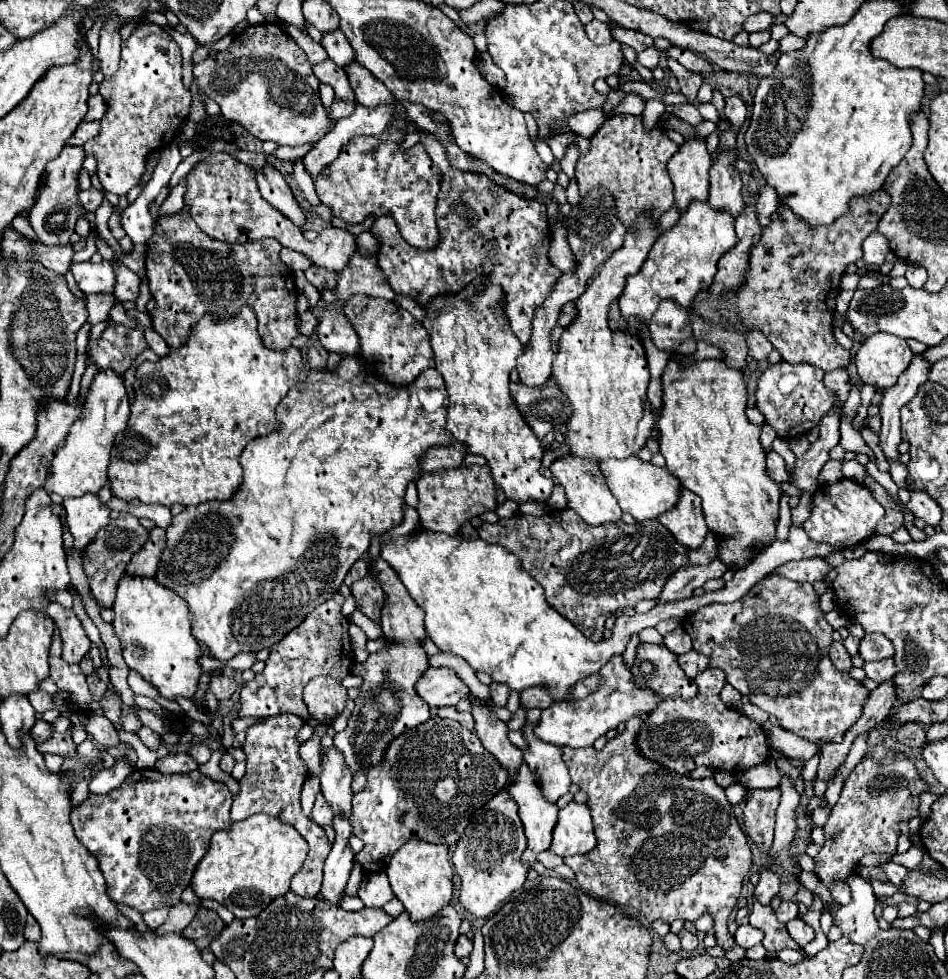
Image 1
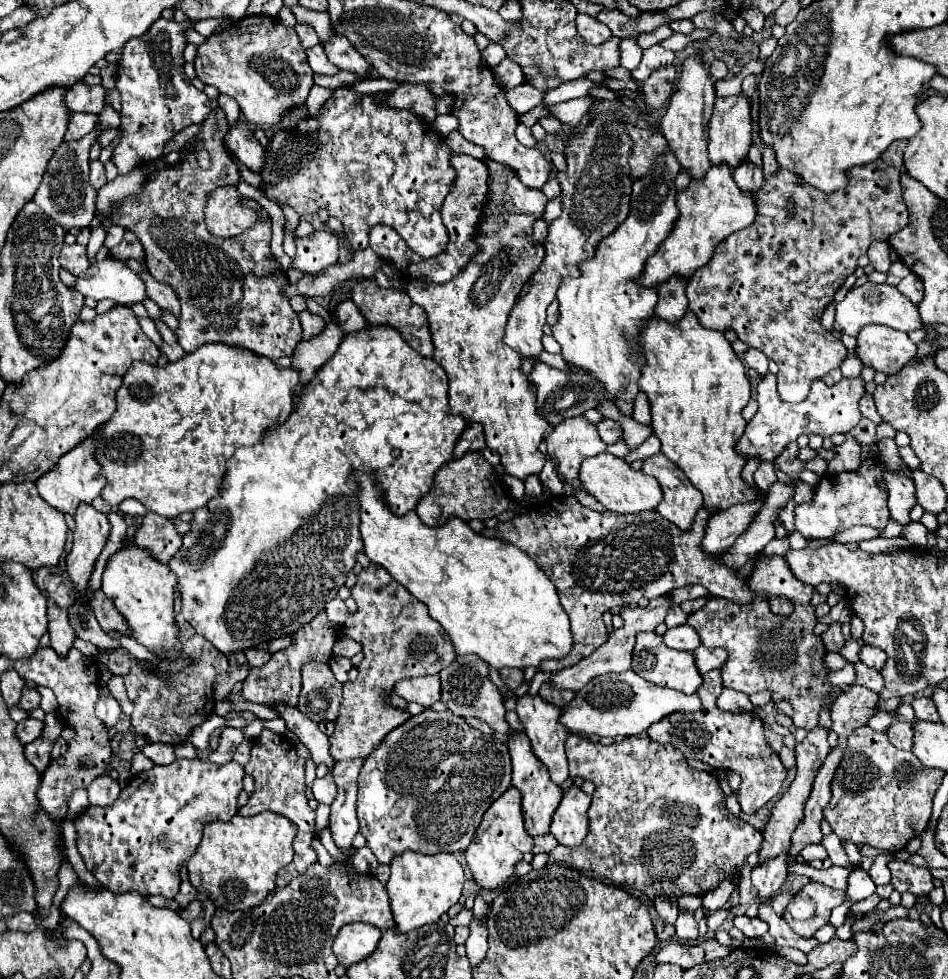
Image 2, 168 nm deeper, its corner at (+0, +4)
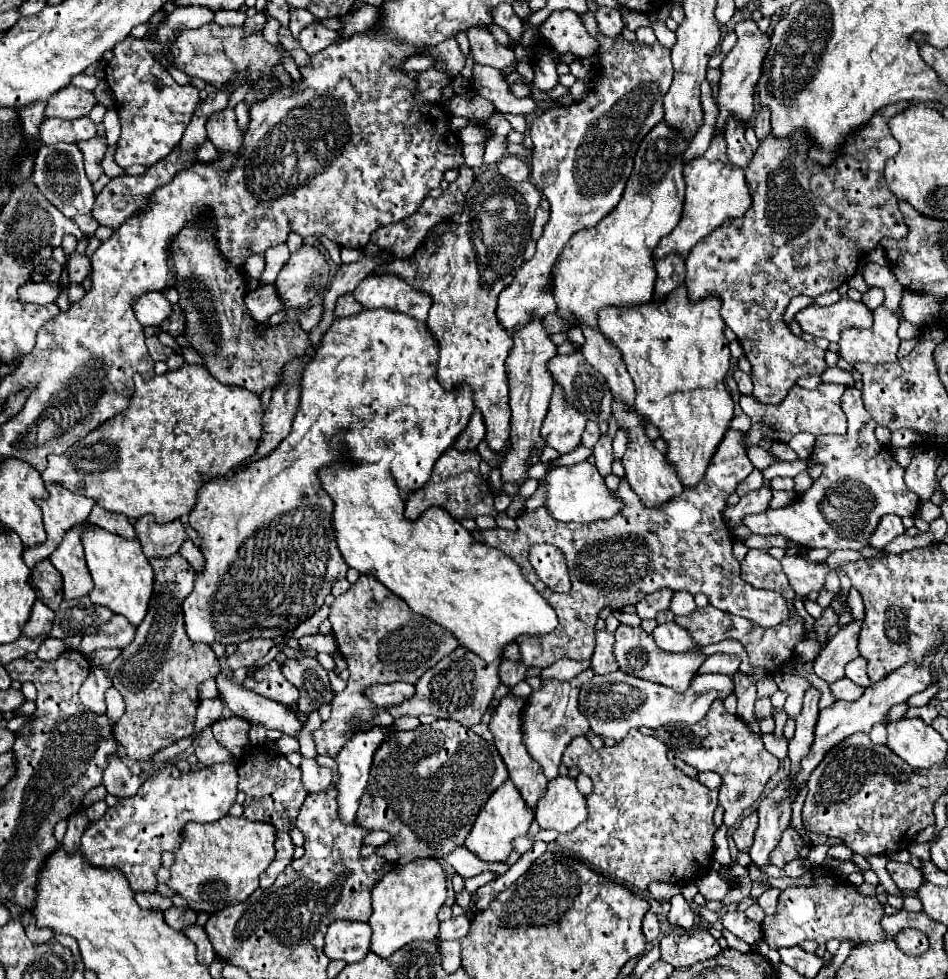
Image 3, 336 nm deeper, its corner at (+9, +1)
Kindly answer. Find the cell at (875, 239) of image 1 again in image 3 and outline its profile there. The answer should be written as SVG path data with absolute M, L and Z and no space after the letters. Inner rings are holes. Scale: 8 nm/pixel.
M868 262L864 266L862 276L864 276L864 280L866 280L868 286L880 286L880 288L884 288L884 294L886 294L884 308L888 308L894 314L898 314L900 294L902 294L904 288L900 288L896 276L892 276L892 270L888 266L878 266L874 262Z

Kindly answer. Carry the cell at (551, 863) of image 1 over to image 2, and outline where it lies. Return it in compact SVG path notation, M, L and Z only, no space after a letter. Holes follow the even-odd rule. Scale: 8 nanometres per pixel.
M545 833L541 837L535 837L535 845L533 845L533 853L549 853L557 847L557 839L551 833Z

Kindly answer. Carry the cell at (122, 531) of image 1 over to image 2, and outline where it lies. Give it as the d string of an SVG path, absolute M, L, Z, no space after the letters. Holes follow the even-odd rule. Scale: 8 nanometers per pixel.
M97 589L97 591L93 593L91 607L93 607L93 611L95 611L95 615L97 615L97 621L99 621L99 625L101 625L101 629L103 629L105 633L115 631L115 633L119 633L119 635L131 637L129 625L125 625L125 617L121 617L121 613L115 609L113 601L109 601L101 589Z

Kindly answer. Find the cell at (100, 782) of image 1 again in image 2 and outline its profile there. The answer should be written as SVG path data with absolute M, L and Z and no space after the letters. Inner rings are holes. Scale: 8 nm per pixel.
M97 777L87 787L87 793L89 793L89 803L91 805L109 807L109 805L113 805L113 801L117 801L117 797L121 793L121 787L111 777Z

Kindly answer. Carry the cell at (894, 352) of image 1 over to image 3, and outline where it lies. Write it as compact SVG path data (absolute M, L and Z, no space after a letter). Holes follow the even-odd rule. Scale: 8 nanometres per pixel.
M876 308L876 324L868 330L858 330L858 328L848 328L840 336L840 356L850 362L870 362L870 364L886 364L886 362L896 362L898 360L898 346L900 338L896 334L898 330L898 316L894 312L888 312L884 308Z

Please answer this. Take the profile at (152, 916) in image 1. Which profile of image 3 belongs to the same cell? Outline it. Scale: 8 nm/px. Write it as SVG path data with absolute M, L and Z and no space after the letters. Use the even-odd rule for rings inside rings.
M138 892L136 902L146 910L168 910L172 906L172 900L162 894L150 894L150 892Z

